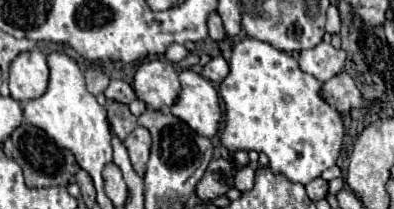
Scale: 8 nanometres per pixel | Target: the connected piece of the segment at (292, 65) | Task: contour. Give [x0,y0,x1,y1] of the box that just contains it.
[220,38,344,184]

